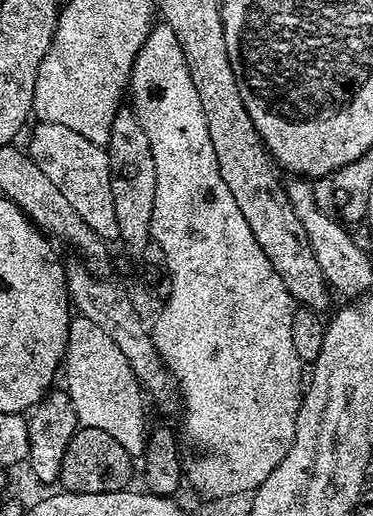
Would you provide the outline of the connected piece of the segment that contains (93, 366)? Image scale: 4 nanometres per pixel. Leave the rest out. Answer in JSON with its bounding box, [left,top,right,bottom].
[63,314,147,457]

